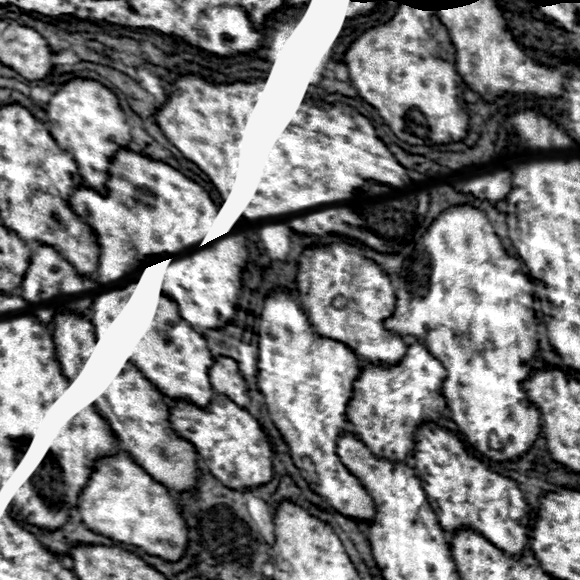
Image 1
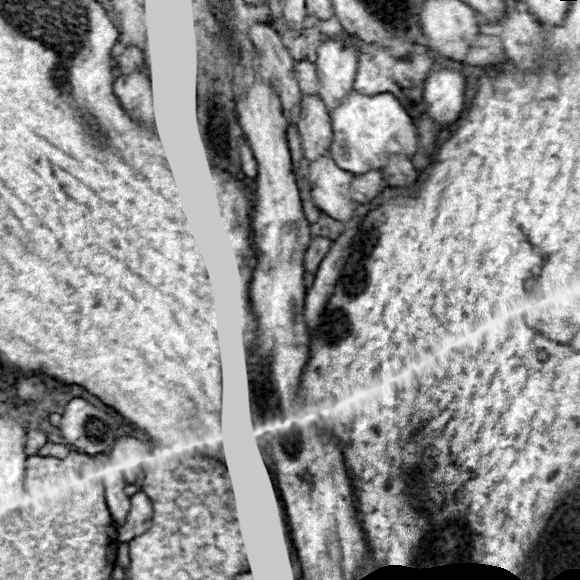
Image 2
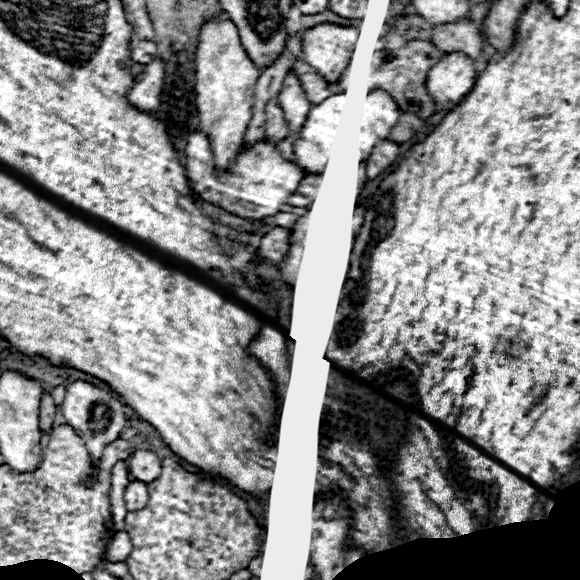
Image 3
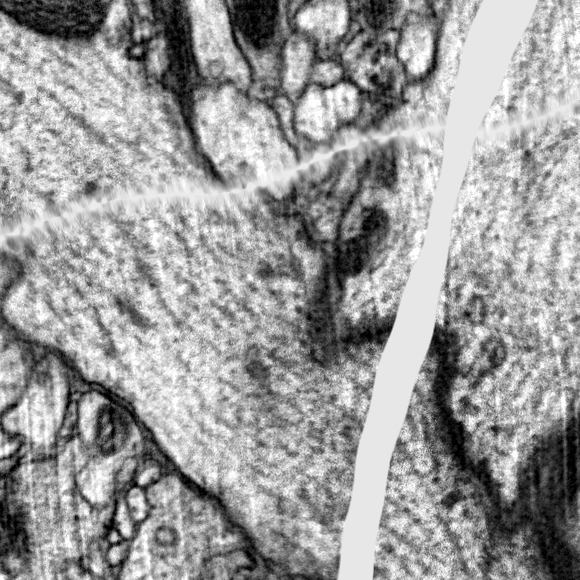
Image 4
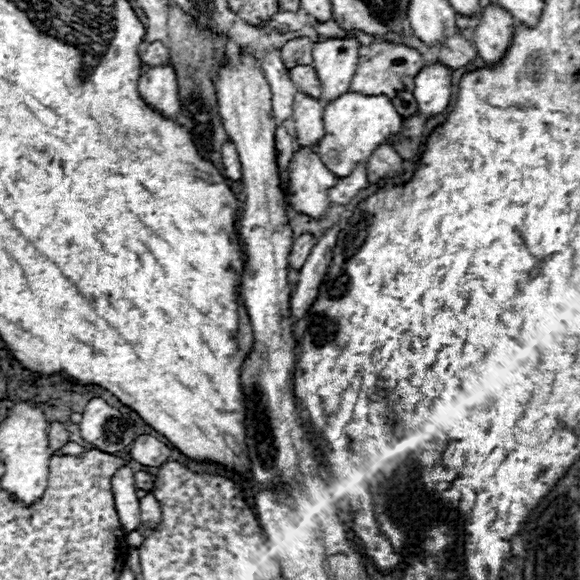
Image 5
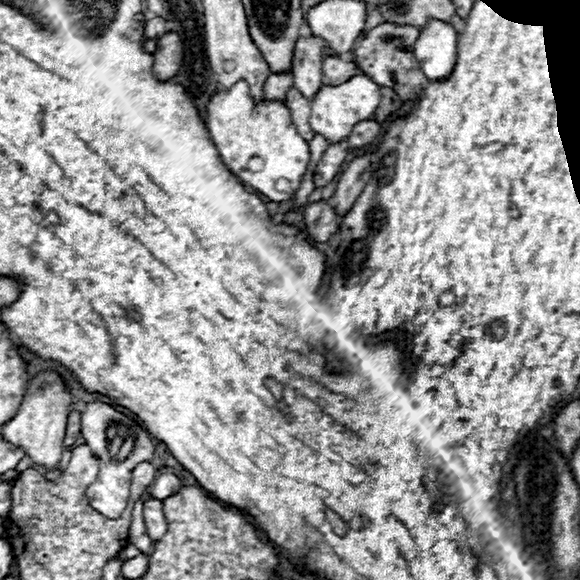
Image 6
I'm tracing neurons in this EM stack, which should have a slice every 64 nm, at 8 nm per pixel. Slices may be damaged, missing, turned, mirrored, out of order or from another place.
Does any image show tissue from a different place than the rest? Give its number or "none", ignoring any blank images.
1

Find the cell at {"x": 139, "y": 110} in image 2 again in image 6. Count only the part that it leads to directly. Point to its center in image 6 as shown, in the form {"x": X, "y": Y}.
{"x": 169, "y": 55}

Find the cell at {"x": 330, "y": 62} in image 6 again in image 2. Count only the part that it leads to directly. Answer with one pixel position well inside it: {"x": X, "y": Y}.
{"x": 305, "y": 74}

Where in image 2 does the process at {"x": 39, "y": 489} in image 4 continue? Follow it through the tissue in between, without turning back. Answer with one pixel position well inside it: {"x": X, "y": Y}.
{"x": 69, "y": 540}

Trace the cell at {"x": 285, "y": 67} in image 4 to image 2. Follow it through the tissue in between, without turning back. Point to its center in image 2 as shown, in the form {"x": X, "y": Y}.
{"x": 315, "y": 134}

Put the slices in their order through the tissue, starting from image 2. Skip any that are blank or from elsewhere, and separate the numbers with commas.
2, 5, 3, 6, 4

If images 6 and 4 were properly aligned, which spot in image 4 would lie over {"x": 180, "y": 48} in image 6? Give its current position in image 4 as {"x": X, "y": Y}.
{"x": 166, "y": 53}

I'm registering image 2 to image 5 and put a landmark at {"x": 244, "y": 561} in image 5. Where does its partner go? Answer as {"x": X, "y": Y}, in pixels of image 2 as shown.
{"x": 231, "y": 554}

